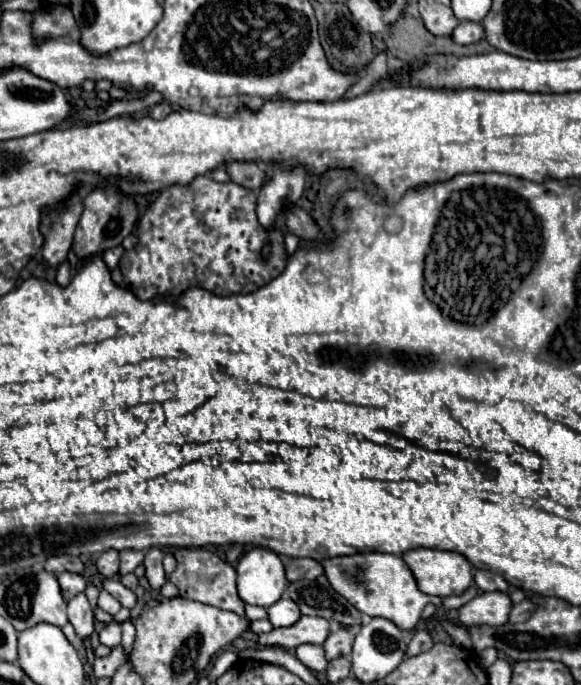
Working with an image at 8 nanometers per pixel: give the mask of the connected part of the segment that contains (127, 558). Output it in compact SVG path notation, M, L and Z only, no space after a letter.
M122 550L122 552L120 552L120 574L134 572L134 568L136 568L138 564L142 564L142 560L144 560L144 552Z

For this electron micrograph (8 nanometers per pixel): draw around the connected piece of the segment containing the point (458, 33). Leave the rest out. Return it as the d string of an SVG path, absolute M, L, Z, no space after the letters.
M460 22L452 34L454 42L458 44L472 44L484 38L482 22Z

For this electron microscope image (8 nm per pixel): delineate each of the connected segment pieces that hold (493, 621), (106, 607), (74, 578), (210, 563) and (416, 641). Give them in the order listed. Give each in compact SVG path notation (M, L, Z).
M486 592L460 608L460 622L466 626L472 626L472 622L476 622L476 626L502 626L508 622L510 610L512 600L508 592Z
M104 588L100 590L100 596L98 596L98 606L104 610L104 612L108 612L108 614L118 614L118 610L122 608L120 606L120 602L110 594L110 592L106 592Z
M62 572L58 576L58 582L60 582L62 594L64 594L66 600L72 598L72 596L76 596L76 594L80 594L80 592L84 592L84 588L88 584L82 574L74 574L74 572Z
M176 548L172 554L178 566L168 576L168 580L180 590L182 598L198 600L202 604L210 604L244 616L244 602L238 598L238 592L236 592L236 570L232 568L230 562L222 560L218 554L208 552L204 548Z
M418 628L414 634L412 634L412 640L408 644L408 656L412 654L420 654L424 650L430 650L434 644L432 640L432 634L426 630L426 628Z

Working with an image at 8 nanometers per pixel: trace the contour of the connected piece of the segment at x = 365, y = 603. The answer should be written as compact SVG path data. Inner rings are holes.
M368 552L368 554L354 554L354 556L336 556L322 562L324 572L332 588L348 598L360 612L368 616L380 616L396 622L402 630L414 630L420 622L422 610L428 602L434 602L436 606L442 604L442 598L428 596L418 590L416 580L408 564L394 554L382 554L382 552Z

